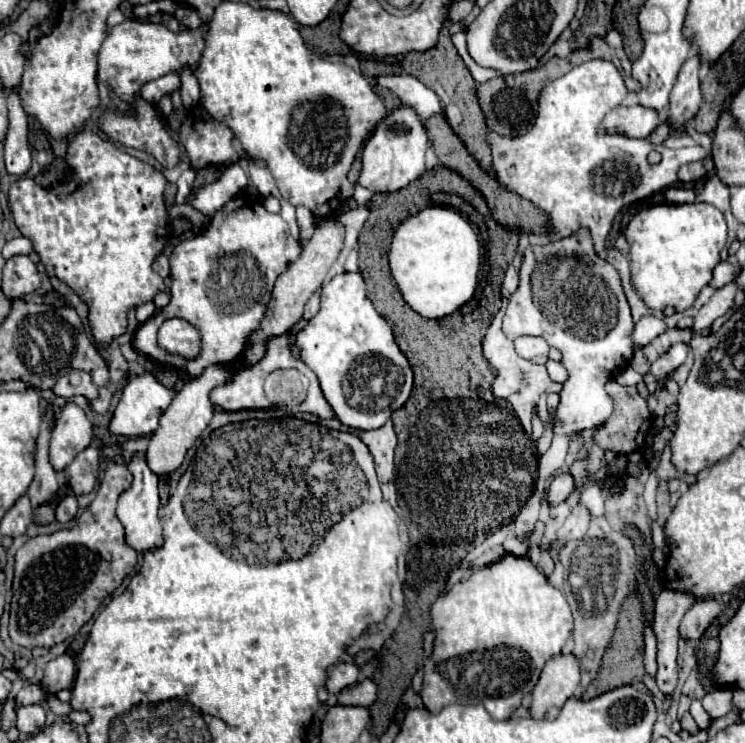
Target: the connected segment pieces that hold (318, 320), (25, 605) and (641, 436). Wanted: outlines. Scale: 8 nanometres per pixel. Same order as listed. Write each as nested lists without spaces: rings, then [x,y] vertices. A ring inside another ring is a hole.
[[[360,273],[336,275],[328,285],[322,287],[320,295],[322,295],[322,303],[320,303],[318,315],[312,317],[308,321],[308,325],[296,335],[296,347],[300,349],[300,359],[318,375],[324,397],[330,401],[336,417],[344,425],[354,427],[354,429],[378,429],[388,421],[392,411],[398,409],[400,405],[404,405],[404,401],[410,397],[412,369],[394,341],[392,327],[376,313],[372,301],[368,299],[366,285],[364,285],[364,279]],[[364,355],[384,355],[398,369],[404,369],[404,391],[388,407],[380,409],[378,413],[376,411],[366,413],[366,411],[350,407],[346,393],[342,389],[342,381],[346,379],[348,369],[352,367],[352,363],[356,363]]]
[[[118,443],[104,445],[100,451],[100,485],[78,523],[72,529],[32,537],[16,551],[10,611],[10,639],[16,645],[54,647],[74,637],[136,565],[138,553],[126,545],[124,527],[116,517],[118,497],[132,485],[132,473]]]
[[[610,379],[606,383],[606,391],[608,395],[616,395],[616,409],[614,413],[604,421],[604,425],[598,427],[598,431],[594,433],[594,445],[600,445],[602,449],[610,449],[614,453],[632,453],[636,449],[642,447],[648,429],[650,429],[650,413],[648,413],[648,405],[646,399],[642,399],[636,391],[636,387],[624,387],[618,385],[614,379]]]

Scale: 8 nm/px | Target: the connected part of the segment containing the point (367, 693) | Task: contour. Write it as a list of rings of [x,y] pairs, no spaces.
[[[366,679],[362,683],[356,683],[352,687],[346,687],[338,695],[340,705],[358,705],[358,707],[370,707],[376,699],[376,685],[374,681]]]

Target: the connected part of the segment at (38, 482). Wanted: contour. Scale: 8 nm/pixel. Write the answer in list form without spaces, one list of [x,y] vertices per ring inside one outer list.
[[[48,399],[48,407],[44,409],[40,433],[36,439],[36,475],[28,489],[28,499],[32,507],[40,507],[44,503],[52,503],[60,493],[60,479],[50,463],[50,435],[52,435],[52,421],[54,421],[54,401]]]

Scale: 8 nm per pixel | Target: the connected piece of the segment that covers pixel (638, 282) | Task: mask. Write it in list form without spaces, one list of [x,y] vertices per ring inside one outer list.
[[[682,203],[682,205],[654,205],[640,209],[628,227],[622,231],[626,237],[630,251],[626,253],[630,261],[630,281],[644,305],[652,311],[664,311],[666,307],[674,307],[674,311],[686,311],[694,305],[698,299],[702,287],[706,287],[712,281],[712,273],[716,265],[722,261],[720,251],[726,245],[728,229],[726,219],[722,211],[718,211],[714,205],[708,203]]]

